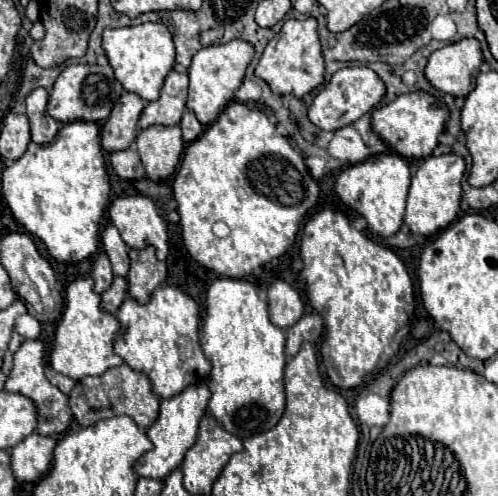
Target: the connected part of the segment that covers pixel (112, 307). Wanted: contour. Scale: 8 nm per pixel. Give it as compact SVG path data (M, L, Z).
M116 276L114 282L112 282L112 286L110 286L110 290L106 290L106 292L102 294L102 310L114 314L114 312L120 308L120 304L124 302L126 294L128 294L126 288L128 288L126 278Z

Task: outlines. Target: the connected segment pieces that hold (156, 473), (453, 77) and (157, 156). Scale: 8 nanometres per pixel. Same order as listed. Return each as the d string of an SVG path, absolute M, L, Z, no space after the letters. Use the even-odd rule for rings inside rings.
M200 382L200 384L192 384L188 386L184 392L168 398L168 400L162 400L160 402L160 414L156 418L156 422L148 428L146 436L152 440L154 444L154 450L150 450L148 454L144 454L134 470L138 476L144 476L144 478L154 478L154 480L162 480L166 478L172 470L176 470L182 460L184 460L184 454L196 444L196 438L198 438L198 424L200 424L200 418L204 416L206 412L206 406L208 406L208 400L210 400L210 390L208 390L208 384L206 382Z
M466 38L436 50L428 60L426 78L436 90L462 98L474 90L472 74L480 72L482 62L480 42Z
M150 126L138 132L136 148L142 156L146 176L164 180L172 176L184 154L184 138L180 126Z

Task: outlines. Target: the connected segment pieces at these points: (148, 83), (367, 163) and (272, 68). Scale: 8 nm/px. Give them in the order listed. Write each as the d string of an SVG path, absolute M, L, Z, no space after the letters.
M144 22L140 26L128 26L128 28L106 28L102 46L106 50L110 66L114 68L114 76L118 76L118 82L128 92L136 92L146 102L158 100L164 78L174 68L174 56L176 56L172 32L168 30L166 24Z
M384 152L342 170L336 180L336 194L346 206L358 210L358 214L366 218L370 232L380 236L394 236L404 222L410 180L412 174L408 160L396 152Z
M316 18L286 20L282 30L268 42L268 46L256 66L256 76L266 80L270 84L270 88L280 96L294 94L294 96L302 98L308 92L312 92L314 88L322 86L324 84L324 58L322 58Z

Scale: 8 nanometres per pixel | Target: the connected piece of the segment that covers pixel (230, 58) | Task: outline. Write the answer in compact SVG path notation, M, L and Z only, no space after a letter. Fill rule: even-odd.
M230 40L218 46L206 46L194 54L190 64L190 88L188 88L188 108L196 114L202 124L212 124L222 108L234 98L234 92L240 88L246 66L254 58L254 46L244 40Z

